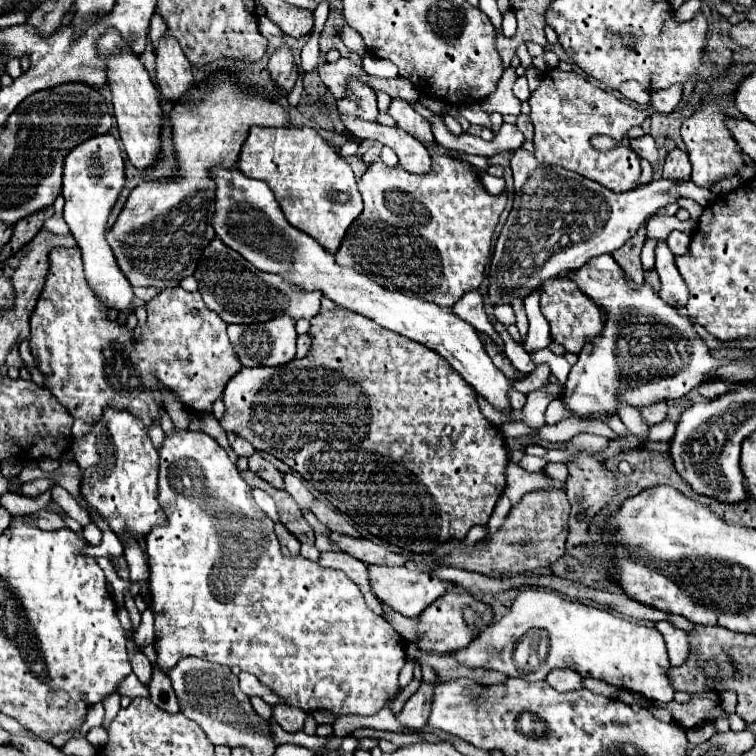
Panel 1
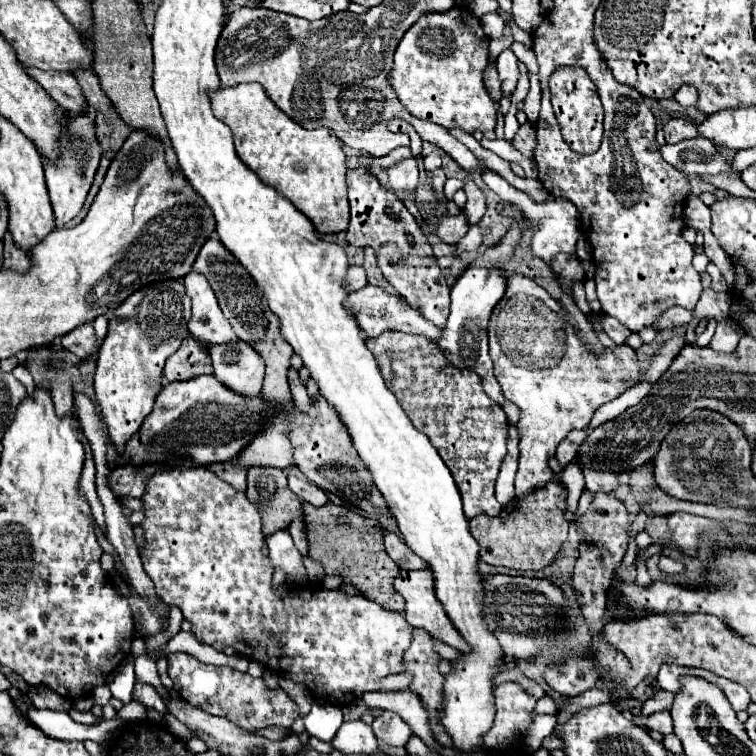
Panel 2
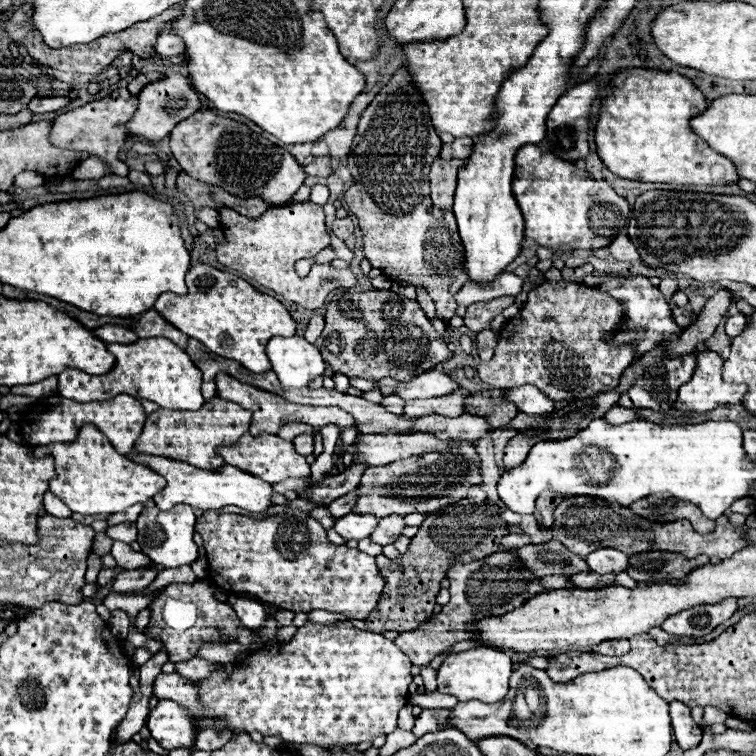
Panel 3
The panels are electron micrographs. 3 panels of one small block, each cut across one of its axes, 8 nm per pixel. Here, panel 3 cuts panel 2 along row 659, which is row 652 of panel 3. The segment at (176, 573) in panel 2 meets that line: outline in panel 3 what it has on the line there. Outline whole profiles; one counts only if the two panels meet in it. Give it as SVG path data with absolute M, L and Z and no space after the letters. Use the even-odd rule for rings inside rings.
M350 622L312 624L298 628L296 636L286 644L266 644L244 660L226 670L216 664L210 678L194 682L200 704L206 710L204 720L222 722L230 732L262 732L290 744L312 744L320 748L336 748L368 742L396 730L398 712L408 702L408 684L412 682L410 658L378 632L354 628Z

